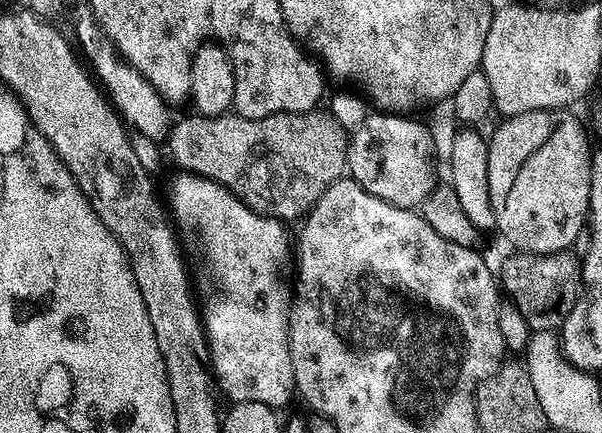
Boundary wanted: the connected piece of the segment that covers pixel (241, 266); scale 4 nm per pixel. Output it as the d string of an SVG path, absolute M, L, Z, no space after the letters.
M180 172L173 185L173 199L187 221L192 221L203 236L203 245L211 256L215 273L220 277L223 301L215 301L205 309L205 328L209 346L209 361L220 390L224 389L232 402L252 401L280 407L296 392L293 359L289 351L289 319L292 294L283 286L275 260L287 249L284 222L275 217L263 217L253 211L240 197L235 197L223 185L198 177L196 173Z

